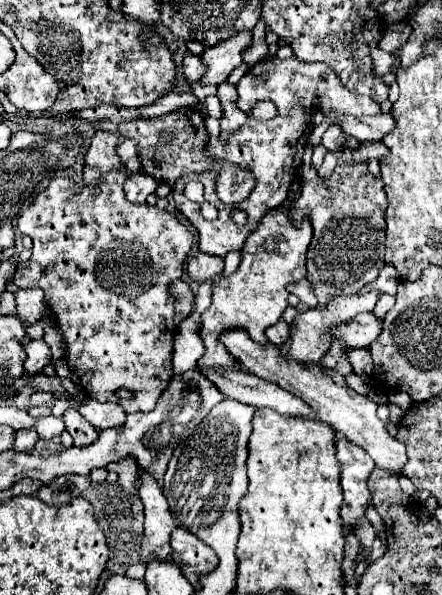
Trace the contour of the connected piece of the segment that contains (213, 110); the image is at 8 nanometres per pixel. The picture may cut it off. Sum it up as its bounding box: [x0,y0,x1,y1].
[200,96,222,119]

